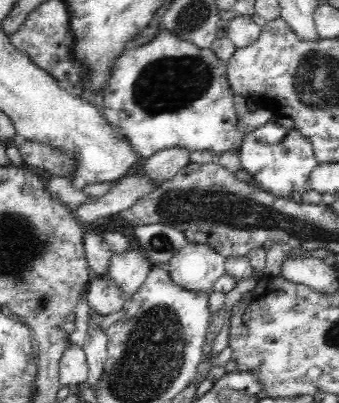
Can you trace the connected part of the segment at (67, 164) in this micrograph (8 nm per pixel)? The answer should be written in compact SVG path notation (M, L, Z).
M18 140L17 146L24 163L44 169L44 171L48 171L52 175L66 176L71 174L71 169L75 167L75 159L60 154L60 151L48 146L48 143Z

